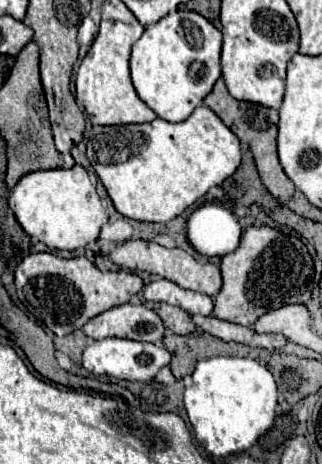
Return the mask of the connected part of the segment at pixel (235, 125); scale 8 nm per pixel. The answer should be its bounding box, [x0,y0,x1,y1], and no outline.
[203,77,295,205]

